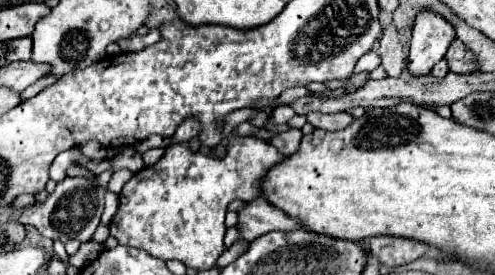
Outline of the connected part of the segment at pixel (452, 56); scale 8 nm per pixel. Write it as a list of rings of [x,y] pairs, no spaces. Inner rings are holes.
[[[456,38],[456,40],[452,42],[452,46],[448,48],[446,60],[448,60],[450,70],[456,72],[456,74],[470,74],[470,72],[476,72],[476,64],[474,64],[472,52],[470,52],[458,38]]]

